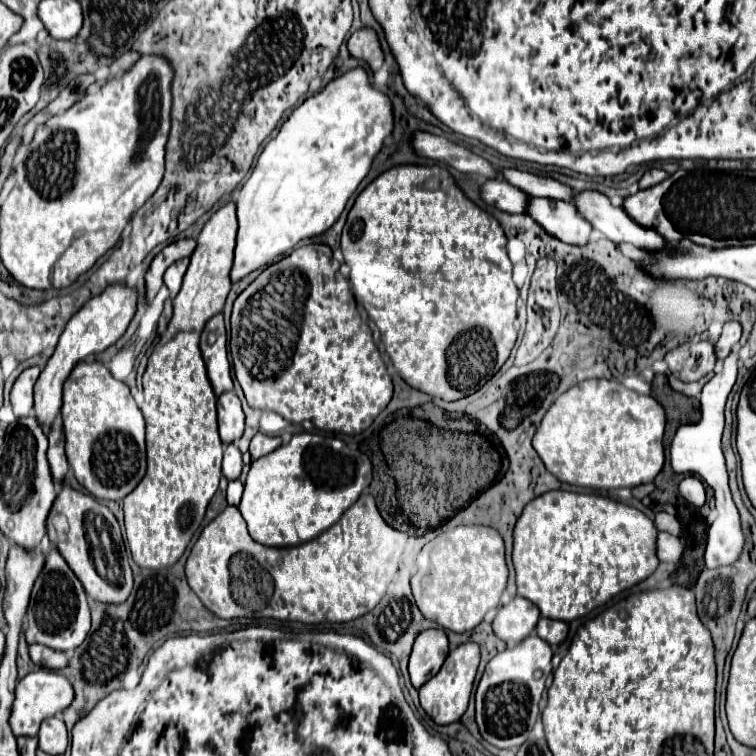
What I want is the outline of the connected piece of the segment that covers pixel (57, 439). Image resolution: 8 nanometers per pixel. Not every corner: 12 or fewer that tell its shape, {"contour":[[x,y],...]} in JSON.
{"contour":[[58,427],[48,435],[48,463],[62,487],[68,475],[64,435]]}

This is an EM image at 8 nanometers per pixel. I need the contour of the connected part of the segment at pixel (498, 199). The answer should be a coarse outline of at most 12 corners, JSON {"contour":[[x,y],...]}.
{"contour":[[504,179],[482,185],[482,199],[526,213],[530,195]]}

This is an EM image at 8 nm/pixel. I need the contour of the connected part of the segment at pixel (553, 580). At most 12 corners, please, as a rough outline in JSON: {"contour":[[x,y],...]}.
{"contour":[[548,491],[514,529],[518,595],[584,617],[656,571],[626,503]]}

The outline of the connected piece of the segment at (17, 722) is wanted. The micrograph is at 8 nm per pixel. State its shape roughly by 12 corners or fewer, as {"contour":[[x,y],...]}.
{"contour":[[38,669],[16,685],[14,735],[40,723],[74,701],[70,681]]}

